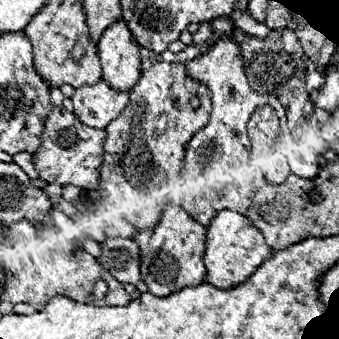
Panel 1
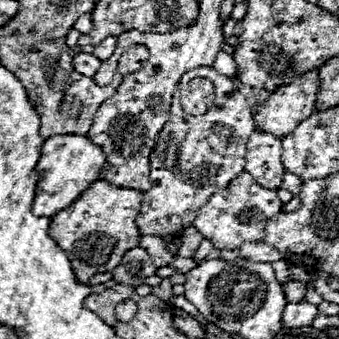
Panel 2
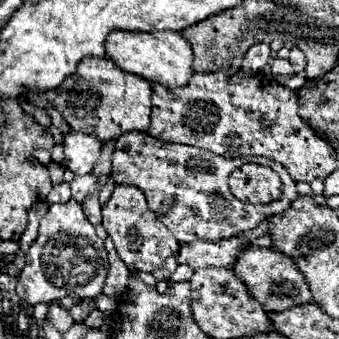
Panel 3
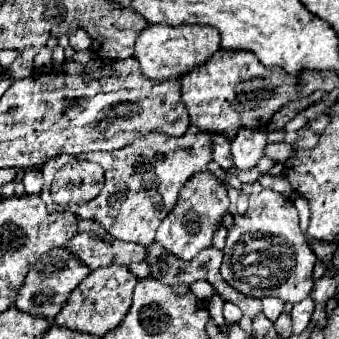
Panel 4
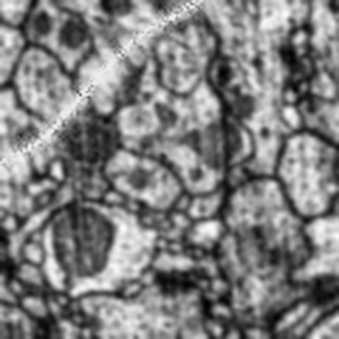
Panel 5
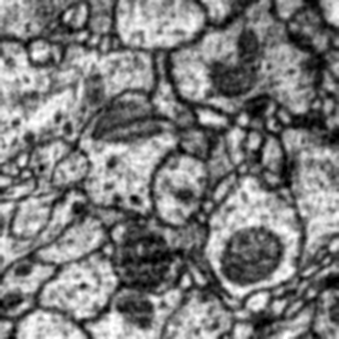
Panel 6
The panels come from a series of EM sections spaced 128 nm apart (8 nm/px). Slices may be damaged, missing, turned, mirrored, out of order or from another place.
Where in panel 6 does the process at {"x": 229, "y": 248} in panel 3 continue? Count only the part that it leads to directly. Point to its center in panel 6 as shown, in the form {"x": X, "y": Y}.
{"x": 86, "y": 234}

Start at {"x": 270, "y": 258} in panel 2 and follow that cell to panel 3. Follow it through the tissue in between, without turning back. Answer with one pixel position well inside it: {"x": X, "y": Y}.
{"x": 117, "y": 280}

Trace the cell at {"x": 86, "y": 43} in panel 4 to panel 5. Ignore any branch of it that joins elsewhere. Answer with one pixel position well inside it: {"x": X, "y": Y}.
{"x": 321, "y": 84}

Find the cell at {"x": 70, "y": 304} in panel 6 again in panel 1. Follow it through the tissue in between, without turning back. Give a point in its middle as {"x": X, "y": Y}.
{"x": 62, "y": 52}

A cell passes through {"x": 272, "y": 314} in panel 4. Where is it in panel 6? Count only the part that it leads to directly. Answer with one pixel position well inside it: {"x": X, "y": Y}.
{"x": 257, "y": 303}

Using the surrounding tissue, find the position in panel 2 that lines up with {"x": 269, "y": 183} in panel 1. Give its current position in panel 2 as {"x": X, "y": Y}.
{"x": 101, "y": 105}

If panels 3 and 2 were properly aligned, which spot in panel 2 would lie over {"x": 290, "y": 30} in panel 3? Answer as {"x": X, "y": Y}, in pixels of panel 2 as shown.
{"x": 55, "y": 30}

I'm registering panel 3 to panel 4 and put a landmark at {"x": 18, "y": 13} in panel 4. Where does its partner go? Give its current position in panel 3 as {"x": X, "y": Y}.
{"x": 323, "y": 10}

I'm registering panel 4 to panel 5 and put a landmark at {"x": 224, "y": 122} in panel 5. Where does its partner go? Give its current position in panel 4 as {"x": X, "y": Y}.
{"x": 123, "y": 125}

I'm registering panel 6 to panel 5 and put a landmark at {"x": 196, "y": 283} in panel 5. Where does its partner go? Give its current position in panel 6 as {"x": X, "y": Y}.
{"x": 280, "y": 140}

